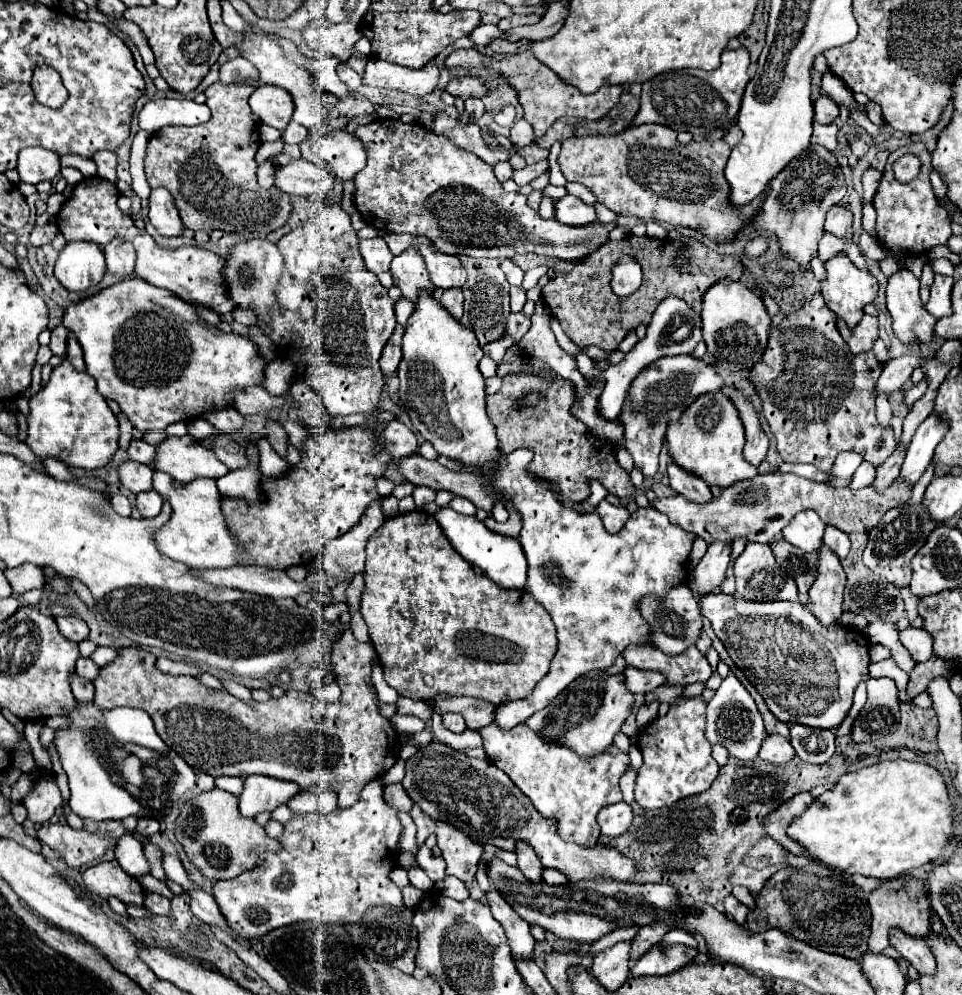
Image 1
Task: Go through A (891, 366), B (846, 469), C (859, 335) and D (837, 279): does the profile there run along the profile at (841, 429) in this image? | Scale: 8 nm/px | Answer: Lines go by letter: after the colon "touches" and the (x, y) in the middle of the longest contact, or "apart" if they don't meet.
A: touches (876, 381)
B: touches (844, 451)
C: touches (846, 342)
D: touches (828, 306)

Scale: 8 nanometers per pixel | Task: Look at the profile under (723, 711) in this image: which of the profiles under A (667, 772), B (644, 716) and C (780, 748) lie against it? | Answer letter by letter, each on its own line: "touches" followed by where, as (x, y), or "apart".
A: touches (705, 726)
B: apart
C: touches (760, 746)

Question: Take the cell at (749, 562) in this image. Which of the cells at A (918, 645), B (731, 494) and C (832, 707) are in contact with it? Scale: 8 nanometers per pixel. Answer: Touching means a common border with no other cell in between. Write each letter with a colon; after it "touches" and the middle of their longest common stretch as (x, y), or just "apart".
A: apart
B: touches (758, 542)
C: touches (767, 601)

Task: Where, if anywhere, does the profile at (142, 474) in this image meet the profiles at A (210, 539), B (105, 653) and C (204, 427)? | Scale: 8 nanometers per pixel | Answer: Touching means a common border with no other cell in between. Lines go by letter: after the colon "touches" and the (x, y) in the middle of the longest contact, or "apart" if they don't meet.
A: touches (153, 479)
B: apart
C: apart

